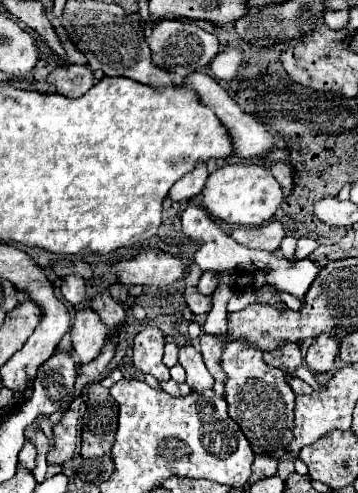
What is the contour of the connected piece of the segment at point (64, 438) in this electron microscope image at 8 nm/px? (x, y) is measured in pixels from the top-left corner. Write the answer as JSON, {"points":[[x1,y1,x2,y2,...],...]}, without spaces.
{"points":[[74,411,66,413,52,429,54,429,54,451,48,455,50,465,62,465,74,455,76,437,78,437,78,415]]}

